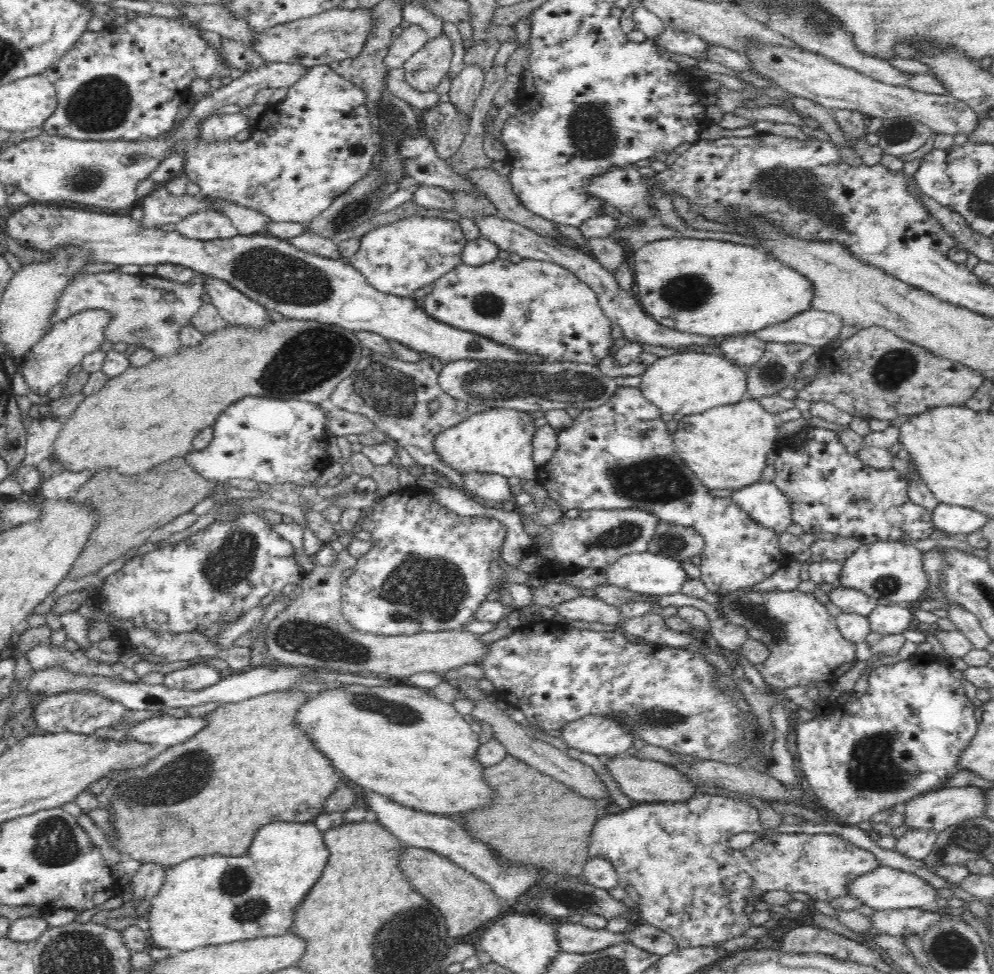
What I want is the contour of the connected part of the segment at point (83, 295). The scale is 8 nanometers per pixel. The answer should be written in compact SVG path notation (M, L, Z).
M96 272L80 274L68 284L60 294L54 316L50 318L52 330L57 322L88 309L104 309L112 315L112 322L106 328L106 341L111 343L128 343L148 348L157 357L173 355L182 347L180 330L188 324L199 306L203 303L201 296L205 293L206 276L196 273L194 279L186 284L166 281L156 275L143 273L130 276L122 272Z

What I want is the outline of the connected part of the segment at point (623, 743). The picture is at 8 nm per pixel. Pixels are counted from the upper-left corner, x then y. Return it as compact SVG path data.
M590 714L574 722L564 724L560 737L569 748L601 756L622 756L633 747L635 737L629 734L622 723Z

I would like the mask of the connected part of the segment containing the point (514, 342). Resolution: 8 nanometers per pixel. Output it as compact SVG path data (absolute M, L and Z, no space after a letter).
M497 259L489 264L482 264L482 266L468 266L462 264L451 272L444 274L444 277L441 277L436 282L432 282L432 284L435 285L434 290L424 296L424 298L420 300L420 304L424 307L424 311L426 311L428 315L440 322L444 322L444 325L452 326L453 328L464 330L465 332L470 332L472 334L480 334L497 344L512 347L512 349L516 349L516 351L526 354L540 355L564 362L581 362L582 364L592 364L594 366L596 366L598 362L602 362L606 356L609 356L611 362L615 363L615 360L613 360L613 353L610 351L610 347L613 346L615 341L612 338L612 320L608 318L608 315L604 314L604 311L598 302L598 297L590 286L582 282L574 272L563 268L559 264L530 259L523 259L521 262L518 262L518 264L512 264L509 259Z

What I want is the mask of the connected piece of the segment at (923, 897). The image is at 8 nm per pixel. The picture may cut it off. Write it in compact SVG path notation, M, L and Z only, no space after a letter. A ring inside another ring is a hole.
M880 865L876 870L852 880L848 887L848 894L852 898L857 898L875 910L904 909L931 907L938 896L936 888L924 879L917 877L913 873L908 873L894 869L892 867Z

